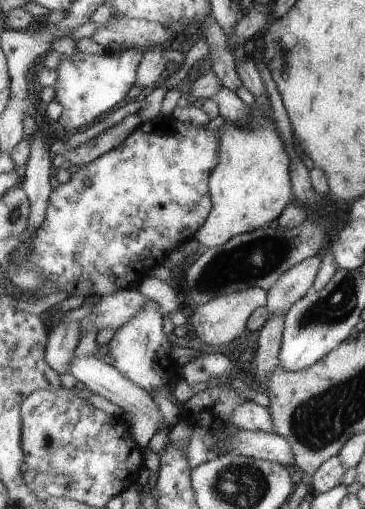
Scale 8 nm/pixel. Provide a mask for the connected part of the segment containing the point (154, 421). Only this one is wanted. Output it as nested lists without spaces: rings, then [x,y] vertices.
[[[97,355],[86,356],[86,358],[74,357],[71,361],[70,374],[75,377],[79,382],[83,383],[92,394],[101,395],[114,405],[120,407],[122,412],[126,412],[134,415],[133,424],[133,438],[134,441],[142,448],[146,450],[152,436],[158,432],[158,430],[169,431],[172,427],[168,422],[164,420],[156,400],[146,391],[127,380],[113,365],[110,365],[107,360],[103,360]]]

